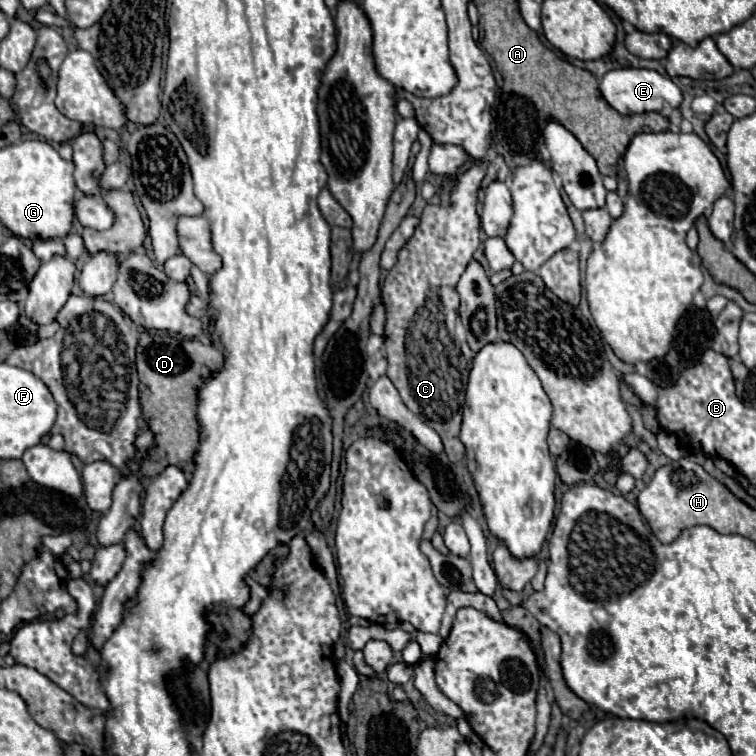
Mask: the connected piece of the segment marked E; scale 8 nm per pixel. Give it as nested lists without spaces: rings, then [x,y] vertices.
[[[614,68],[602,76],[600,92],[604,100],[620,114],[660,112],[664,102],[672,104],[674,108],[678,108],[682,102],[680,88],[668,76],[662,76],[656,70],[648,70],[648,68]]]

